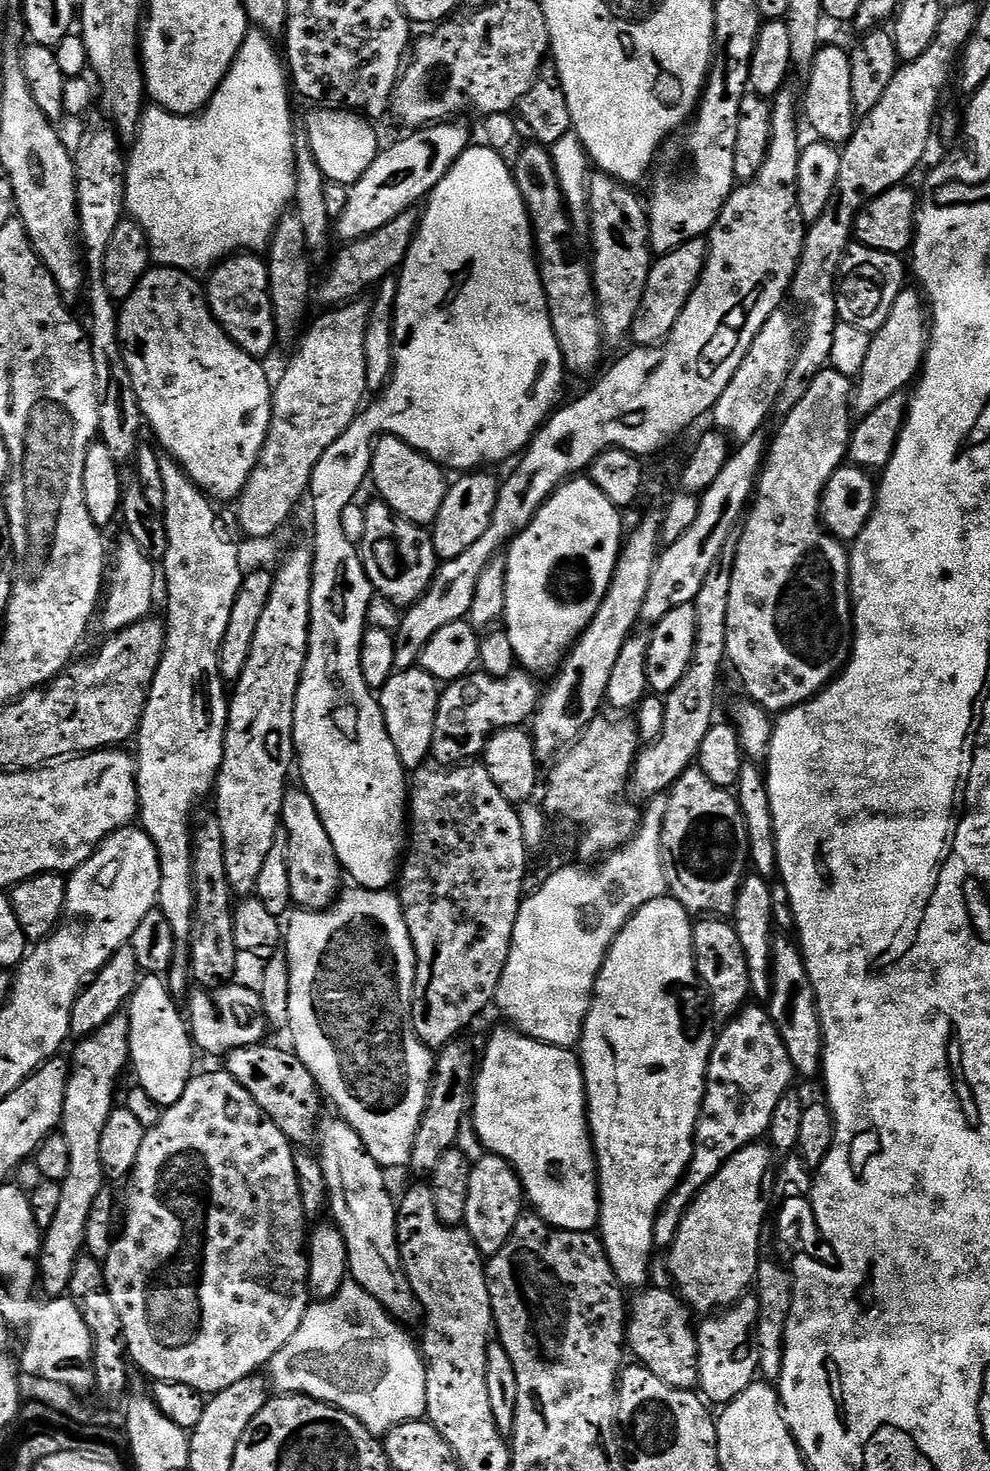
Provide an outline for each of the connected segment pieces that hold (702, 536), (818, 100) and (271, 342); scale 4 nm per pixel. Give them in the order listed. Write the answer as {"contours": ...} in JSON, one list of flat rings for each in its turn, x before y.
{"contours":[[[760,434,752,436,739,445,737,452,735,449,729,455,726,466,722,466,722,474,718,474,718,478,714,478,714,482,699,497,698,515,694,517,686,534,661,551,654,578,650,578,646,598,640,607,641,621,658,621,670,614,670,610,695,601,710,566,714,566,718,554,722,554,726,538,730,538,730,534,737,529,753,499,766,459,766,440,762,437]],[[825,43,818,50,812,63,812,69,806,74,808,85,802,92,802,116,808,119,808,124,817,132,819,139,825,144,843,146,854,134,858,123,858,113,854,106,854,94,850,91,849,49,839,48,836,44]],[[233,254,226,260,221,260,215,268,211,269,206,280,206,295,208,304,212,308,214,318,223,327,226,335,237,344,246,354,257,358,265,358,272,352,272,347,277,347,277,330,275,314,272,312,270,298,270,282,268,281,268,266,256,254]]]}

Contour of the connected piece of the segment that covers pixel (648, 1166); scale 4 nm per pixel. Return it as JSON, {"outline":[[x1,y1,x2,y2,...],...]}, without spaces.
{"outline":[[668,894,657,900,646,902,646,906,642,906,628,919,626,926,614,938,604,959,602,970,596,979,592,1005,588,1011,588,1017,584,1020,584,1029,578,1045,580,1064,584,1068,584,1089,588,1095,588,1128,592,1132,592,1144,596,1147,596,1175,600,1182,598,1235,600,1241,604,1243,614,1274,624,1286,629,1286,628,1284,644,1286,649,1283,648,1267,652,1264,652,1252,654,1253,654,1222,672,1191,683,1180,688,1163,692,1161,692,1151,696,1141,696,1123,700,1117,708,1081,708,1063,718,1035,718,1024,712,1015,712,1005,708,1002,708,991,704,989,704,983,700,981,700,975,696,969,696,959,692,949,693,923,690,913]]}

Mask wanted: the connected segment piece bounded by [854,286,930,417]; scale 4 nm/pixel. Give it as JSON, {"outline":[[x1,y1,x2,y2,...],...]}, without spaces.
{"outline":[[905,286,898,298,894,298,894,306,890,306,890,318,886,318,871,337,870,354,866,354,866,362,854,380,854,412,857,417,870,414,870,410,882,406,886,398,894,398,894,394,904,392,907,384,911,385,919,377,930,339,925,297,915,287]]}

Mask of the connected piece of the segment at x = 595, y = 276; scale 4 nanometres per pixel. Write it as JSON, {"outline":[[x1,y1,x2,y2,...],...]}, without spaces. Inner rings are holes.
{"outline":[[599,170,588,177,588,214,592,224,592,285,596,288,596,303,600,309,600,325,604,327,605,341,620,340,632,331,634,314,644,297,646,278,652,269,654,253,650,242,648,210,643,199,635,196,633,189,613,176]]}

